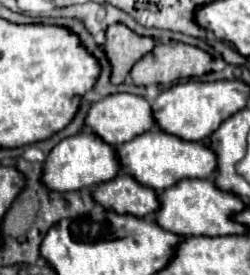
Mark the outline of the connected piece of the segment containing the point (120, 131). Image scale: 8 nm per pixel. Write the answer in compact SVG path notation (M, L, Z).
M114 93L114 95L108 95L106 99L90 105L90 109L84 117L84 127L94 131L94 135L98 135L104 143L118 147L118 145L130 141L132 137L150 131L154 127L154 117L152 117L150 103L144 97L130 95L130 93Z

